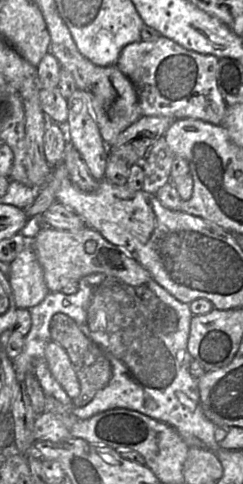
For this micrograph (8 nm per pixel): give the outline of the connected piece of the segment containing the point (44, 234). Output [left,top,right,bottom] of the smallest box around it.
[29,225,152,292]

